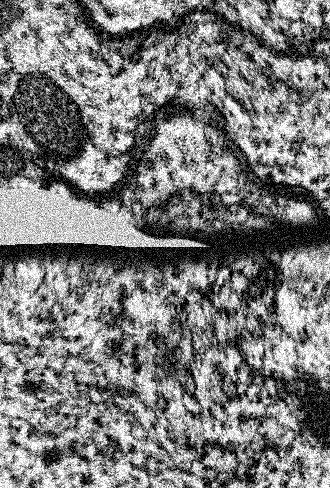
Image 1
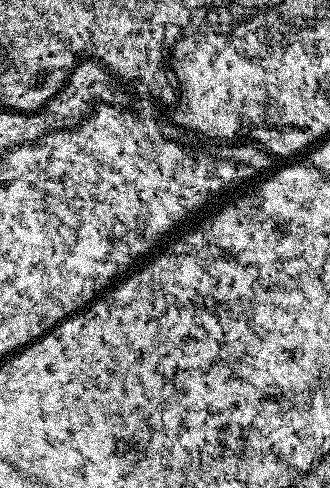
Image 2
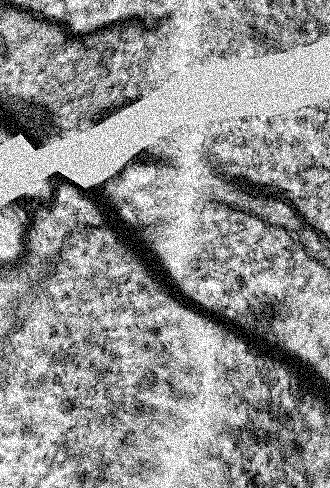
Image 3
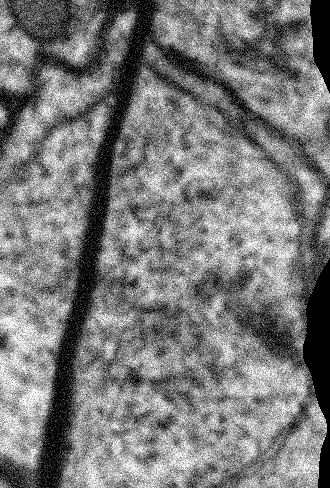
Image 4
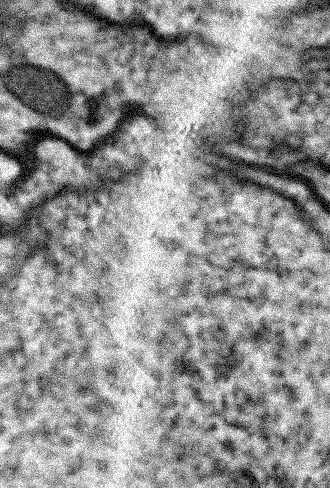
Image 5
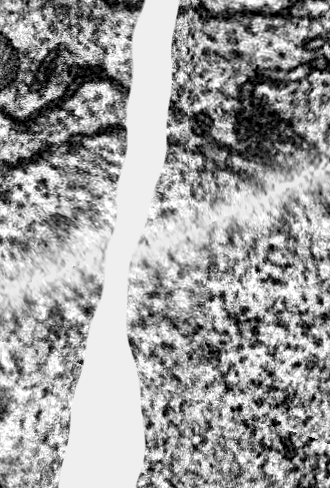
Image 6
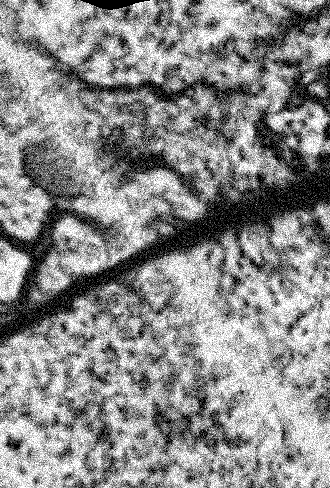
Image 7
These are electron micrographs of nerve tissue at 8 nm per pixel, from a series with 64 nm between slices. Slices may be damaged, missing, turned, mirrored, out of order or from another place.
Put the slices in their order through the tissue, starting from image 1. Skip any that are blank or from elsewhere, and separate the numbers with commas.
1, 3, 4, 7, 6, 5, 2

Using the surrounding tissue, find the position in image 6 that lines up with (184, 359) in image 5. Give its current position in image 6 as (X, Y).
(210, 342)

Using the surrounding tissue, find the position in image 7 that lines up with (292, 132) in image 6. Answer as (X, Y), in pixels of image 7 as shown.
(289, 170)

